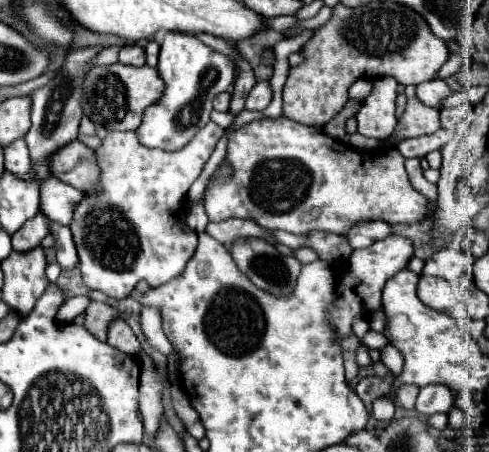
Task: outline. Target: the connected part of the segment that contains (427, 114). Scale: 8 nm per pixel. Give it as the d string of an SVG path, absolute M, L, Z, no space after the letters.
M414 85L405 86L404 94L407 97L407 103L404 113L398 119L396 131L390 135L394 139L386 139L382 141L384 145L394 145L396 137L400 139L408 139L408 137L422 137L422 135L430 135L436 133L440 129L440 115L438 109L429 108L423 105L417 98Z

